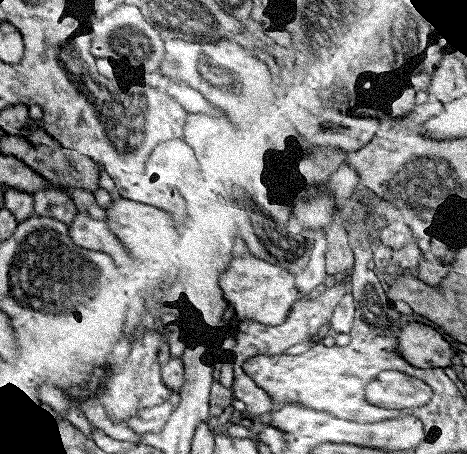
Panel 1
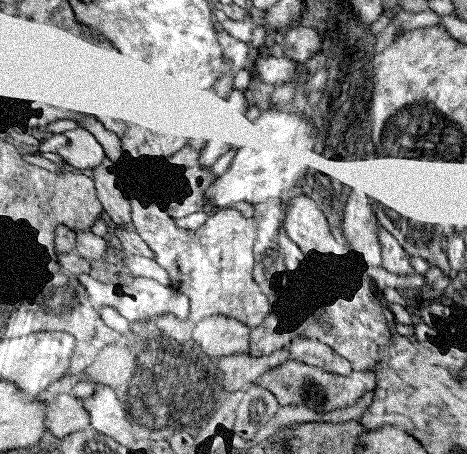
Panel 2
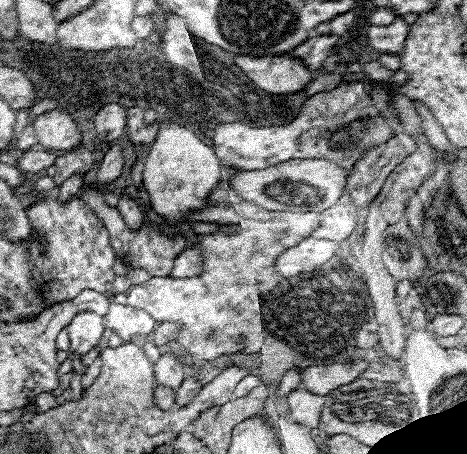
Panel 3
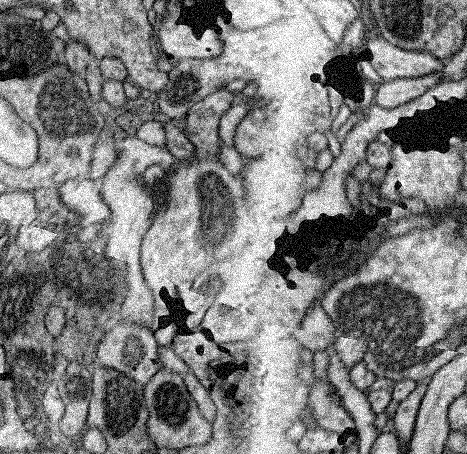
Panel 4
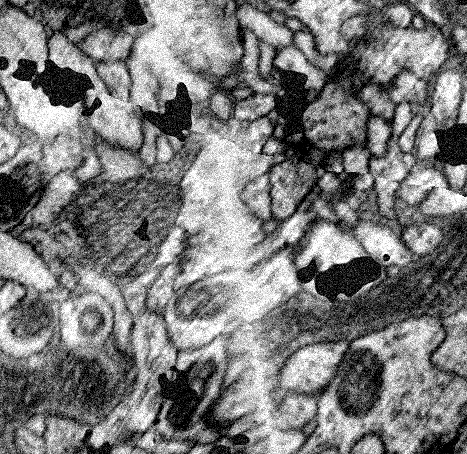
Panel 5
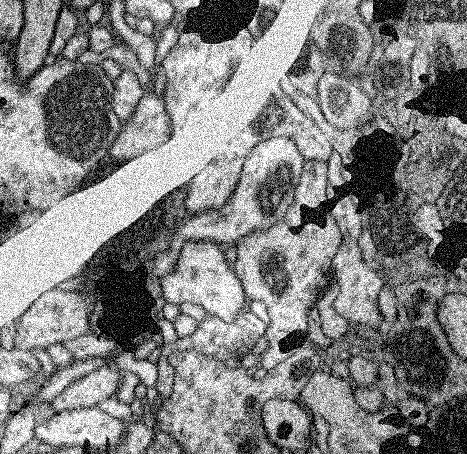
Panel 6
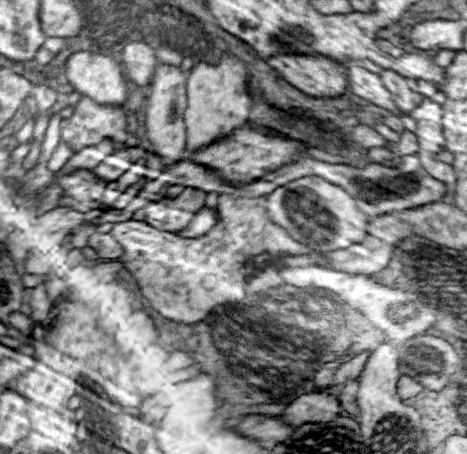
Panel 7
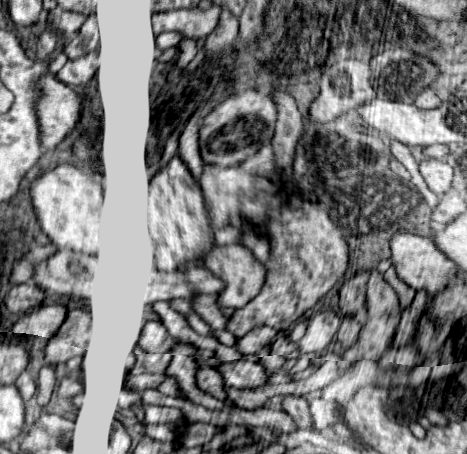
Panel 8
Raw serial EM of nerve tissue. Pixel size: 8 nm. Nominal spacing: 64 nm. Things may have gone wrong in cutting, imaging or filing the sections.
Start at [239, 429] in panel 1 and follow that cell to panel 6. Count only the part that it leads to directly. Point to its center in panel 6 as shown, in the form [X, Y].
[112, 408]

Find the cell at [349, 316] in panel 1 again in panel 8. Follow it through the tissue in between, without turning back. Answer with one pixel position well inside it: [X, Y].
[312, 257]

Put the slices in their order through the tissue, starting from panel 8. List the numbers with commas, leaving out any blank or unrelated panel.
8, 7, 5, 3, 2, 6, 4, 1

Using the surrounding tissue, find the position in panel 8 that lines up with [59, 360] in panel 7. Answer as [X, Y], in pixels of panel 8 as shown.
[379, 430]

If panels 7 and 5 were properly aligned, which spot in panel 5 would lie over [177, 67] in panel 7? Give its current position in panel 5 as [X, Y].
[399, 263]

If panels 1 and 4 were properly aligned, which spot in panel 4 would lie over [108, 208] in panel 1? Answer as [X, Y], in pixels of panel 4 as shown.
[321, 343]

